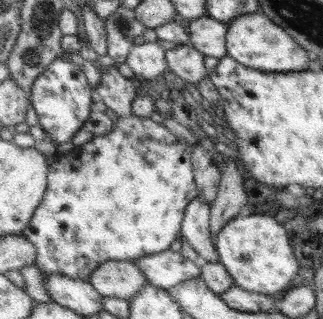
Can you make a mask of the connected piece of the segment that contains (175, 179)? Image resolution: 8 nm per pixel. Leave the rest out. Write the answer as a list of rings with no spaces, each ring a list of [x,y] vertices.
[[[116,65],[100,66],[100,70],[101,82],[94,90],[118,119],[113,121],[110,133],[74,146],[72,151],[58,155],[49,165],[44,197],[22,232],[36,248],[35,265],[40,271],[87,282],[90,274],[105,261],[133,261],[170,250],[170,245],[180,238],[188,203],[198,195],[191,162],[193,142],[174,136],[167,127],[151,118],[136,116],[130,108],[137,97],[136,86],[120,74]]]

